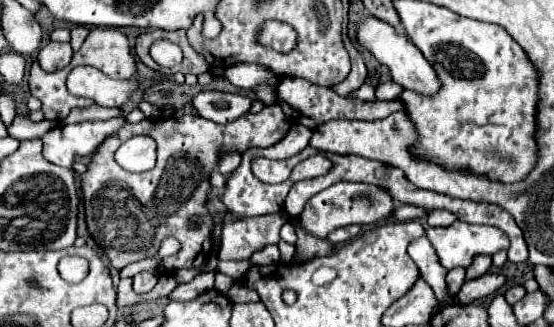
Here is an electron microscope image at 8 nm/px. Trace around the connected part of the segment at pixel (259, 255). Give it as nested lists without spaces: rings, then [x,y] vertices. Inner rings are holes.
[[[268,245],[268,248],[262,248],[260,252],[254,252],[250,258],[252,264],[272,264],[280,262],[280,251],[277,245]]]

